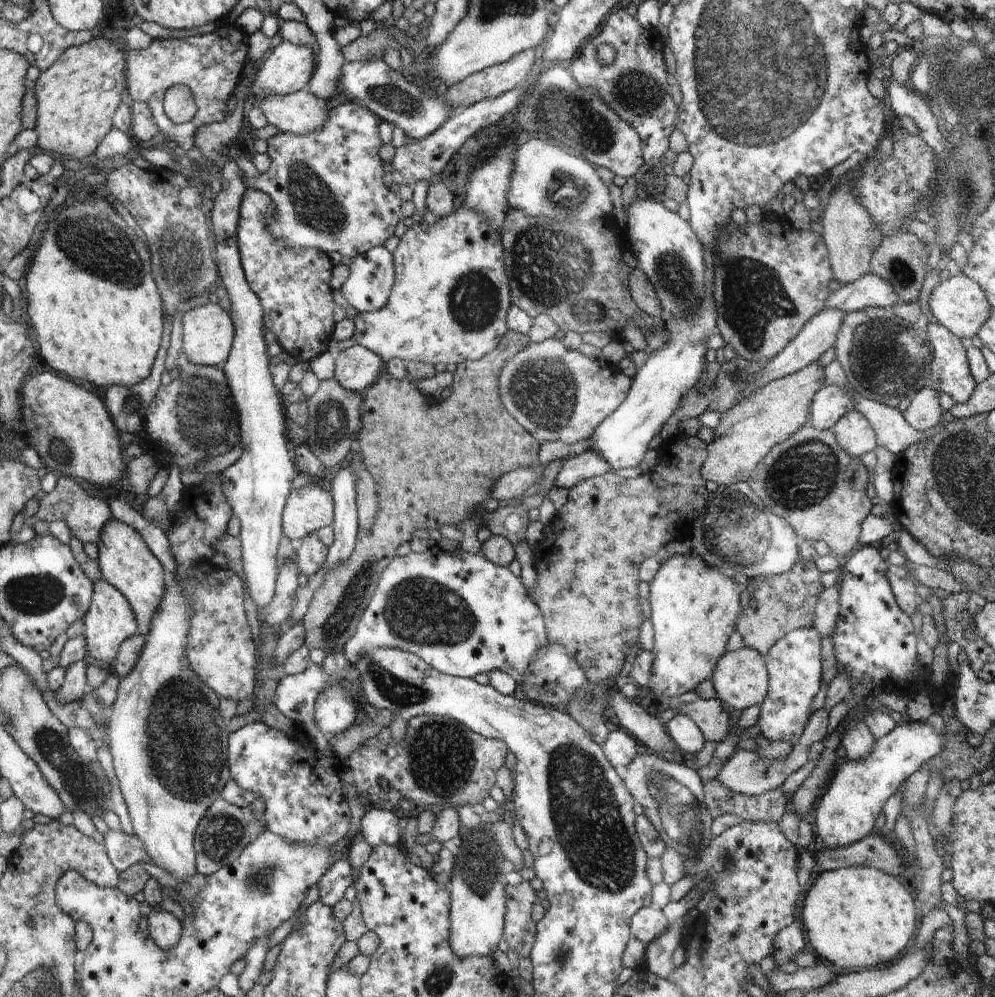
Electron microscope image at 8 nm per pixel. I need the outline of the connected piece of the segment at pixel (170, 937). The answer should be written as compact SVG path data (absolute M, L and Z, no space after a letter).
M164 909L149 914L145 919L145 929L156 946L165 951L173 949L183 934L180 921Z

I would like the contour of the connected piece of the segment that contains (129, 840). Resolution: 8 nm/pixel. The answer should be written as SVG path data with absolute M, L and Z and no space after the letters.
M110 830L104 838L107 854L120 873L136 863L152 863L144 843L136 834Z

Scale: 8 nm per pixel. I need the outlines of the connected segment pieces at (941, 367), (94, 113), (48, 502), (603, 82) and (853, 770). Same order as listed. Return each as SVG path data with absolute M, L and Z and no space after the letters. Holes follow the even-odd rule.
M936 320L924 322L924 338L929 341L932 349L932 362L930 367L930 380L928 386L936 392L946 392L952 400L958 404L964 404L976 388L977 382L972 376L969 362L967 359L967 350L962 345L962 341L952 334L945 326L942 326Z
M95 39L72 47L39 75L35 84L37 98L37 145L48 152L68 154L80 162L94 155L98 144L113 128L112 117L127 85L124 56L106 39Z
M58 475L56 488L54 492L44 495L38 503L39 509L29 517L28 525L34 528L34 524L38 520L46 520L48 524L54 520L64 520L70 528L71 536L78 538L80 542L95 544L99 541L104 526L108 521L113 519L112 511L106 501L86 492L85 488L78 486L71 476Z
M620 9L612 12L601 32L590 40L592 42L588 42L584 50L576 52L567 63L572 76L578 84L599 90L610 108L638 133L643 146L643 162L660 168L660 158L668 150L668 136L674 130L679 110L672 102L671 94L668 94L668 74L662 54L665 39L657 30L645 29L636 17ZM599 44L611 44L616 49L616 58L611 65L602 66L598 63L596 48Z
M910 720L896 725L888 734L875 740L873 752L865 759L855 761L847 758L842 762L833 774L828 789L817 800L812 813L813 817L811 817L816 825L815 831L823 840L823 846L828 848L845 847L869 835L888 798L900 789L911 774L940 753L941 748L940 735L934 732L930 725Z

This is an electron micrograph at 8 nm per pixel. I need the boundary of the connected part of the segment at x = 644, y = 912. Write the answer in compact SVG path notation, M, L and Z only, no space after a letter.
M644 907L631 918L630 925L632 938L640 939L648 945L657 936L668 930L671 922L662 913L662 910Z

